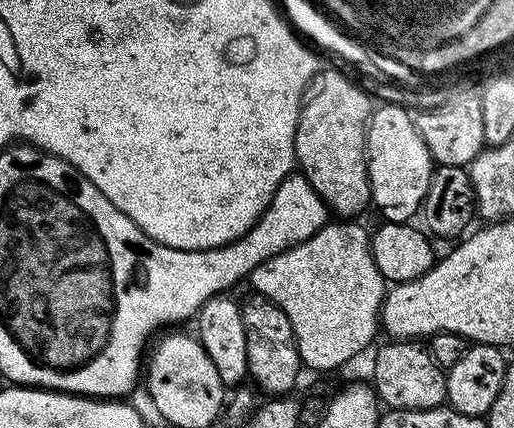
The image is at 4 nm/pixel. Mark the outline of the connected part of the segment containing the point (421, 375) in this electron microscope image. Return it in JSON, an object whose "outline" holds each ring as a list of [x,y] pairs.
{"outline":[[[390,339],[387,345],[377,346],[378,354],[374,357],[374,381],[372,388],[378,395],[379,402],[387,410],[391,409],[437,409],[447,404],[446,373],[432,359],[429,348],[414,339]]]}

